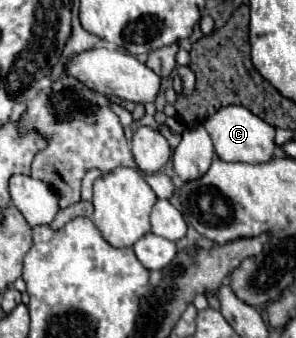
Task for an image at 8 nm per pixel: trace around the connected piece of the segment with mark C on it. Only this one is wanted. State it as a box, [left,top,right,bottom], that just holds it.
[202,105,274,163]

